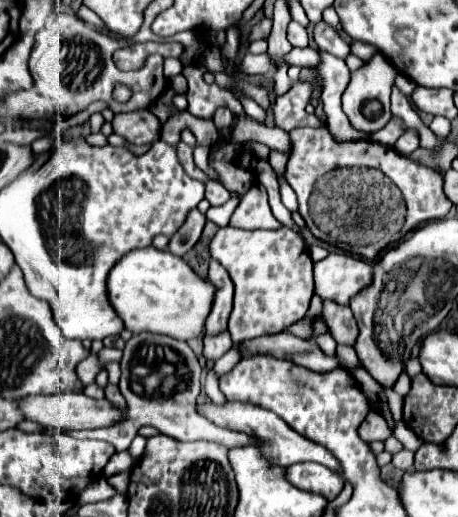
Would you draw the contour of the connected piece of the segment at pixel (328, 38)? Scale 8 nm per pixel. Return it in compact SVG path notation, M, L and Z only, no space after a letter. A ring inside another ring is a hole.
M323 20L319 24L315 24L313 38L315 38L319 50L325 50L339 58L345 58L349 54L349 44L345 44L345 40L335 32L335 28Z

